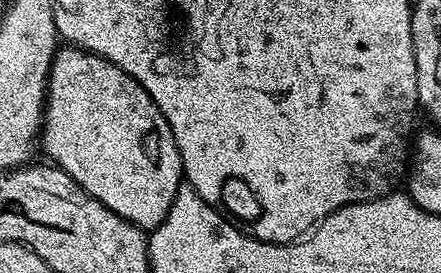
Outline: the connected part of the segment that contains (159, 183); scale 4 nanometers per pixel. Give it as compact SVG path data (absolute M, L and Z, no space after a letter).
M64 46L56 53L48 75L48 94L44 102L44 122L38 137L44 152L84 192L89 192L102 206L114 210L134 226L151 230L170 214L170 206L185 179L184 167L174 134L154 98L126 70L84 48Z

